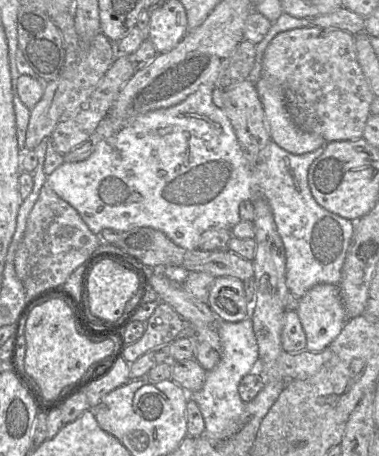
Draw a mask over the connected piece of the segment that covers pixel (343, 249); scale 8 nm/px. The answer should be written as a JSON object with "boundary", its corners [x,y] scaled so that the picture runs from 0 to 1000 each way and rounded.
{"boundary":[[[533,189],[525,197],[499,208],[483,224],[435,239],[398,243],[375,252],[343,259],[306,259],[288,250],[261,270],[237,309],[245,314],[245,333],[222,353],[169,355],[132,384],[124,386],[121,404],[169,441],[185,447],[214,474],[235,502],[253,515],[274,502],[296,502],[306,509],[343,507],[356,500],[393,498],[430,509],[464,537],[515,548],[525,544],[530,513],[562,498],[612,502],[636,485],[631,450],[639,441],[668,439],[673,430],[694,430],[718,463],[731,507],[744,524],[755,561],[755,623],[763,638],[784,654],[794,654],[826,627],[842,621],[894,623],[902,586],[913,555],[926,533],[937,487],[863,463],[828,436],[815,404],[813,375],[823,355],[855,331],[855,318],[844,325],[797,340],[778,340],[744,327],[726,311],[712,307],[683,336],[681,353],[665,362],[644,340],[631,316],[612,272],[588,239],[573,235],[559,215],[570,189]]]}

